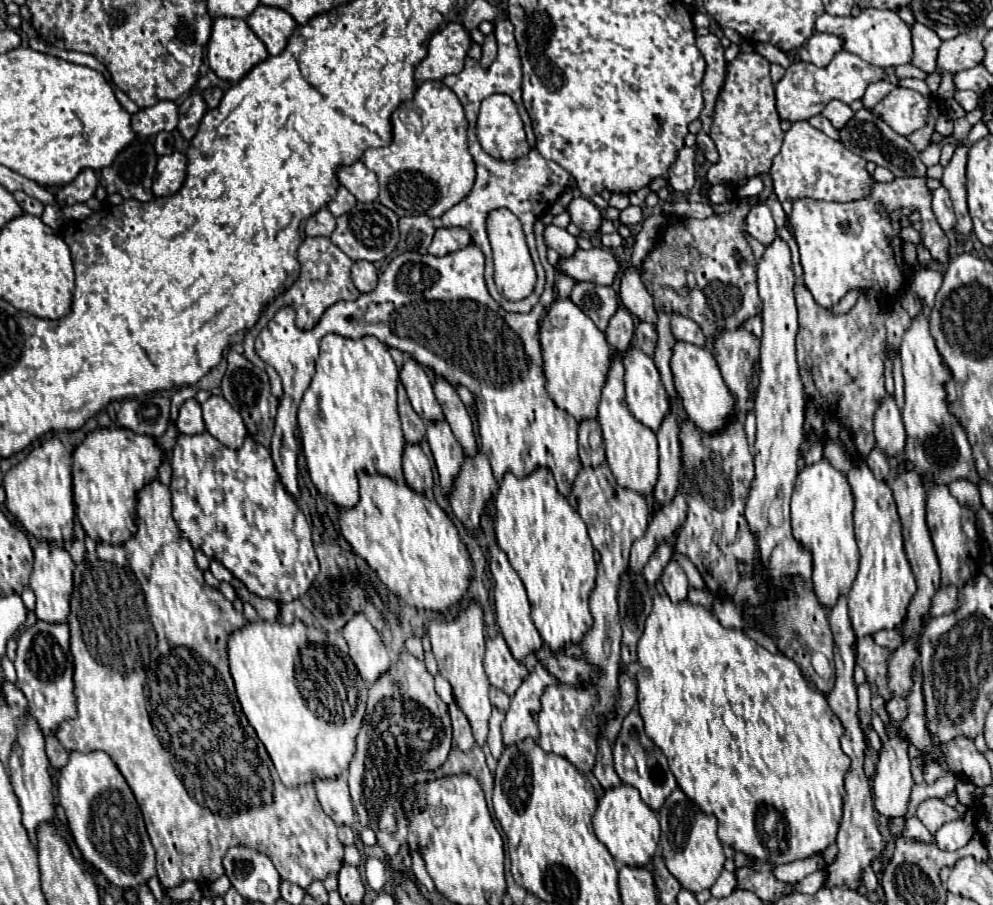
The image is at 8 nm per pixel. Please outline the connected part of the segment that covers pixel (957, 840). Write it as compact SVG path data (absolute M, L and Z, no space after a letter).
M950 821L936 831L934 839L938 849L956 851L956 849L962 849L972 839L972 835L974 835L974 827L968 825L966 821Z

